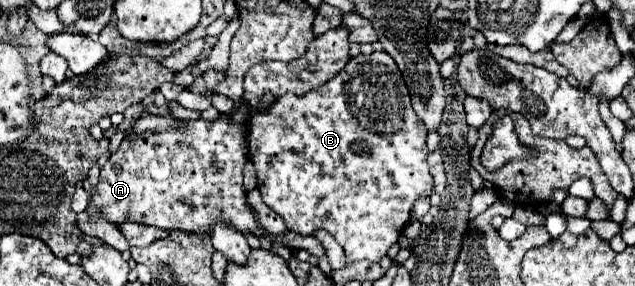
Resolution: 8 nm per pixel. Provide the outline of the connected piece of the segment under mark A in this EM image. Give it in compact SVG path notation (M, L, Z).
M225 115L217 121L187 121L187 127L181 131L167 133L145 133L145 135L129 135L123 139L119 149L109 157L105 167L101 169L97 193L89 203L91 219L95 209L101 209L103 217L115 225L123 221L123 217L137 219L145 225L155 225L163 229L183 229L183 231L209 231L209 223L217 217L223 217L241 233L255 233L257 237L263 229L255 223L253 215L247 209L247 197L243 191L243 165L247 161L247 129L243 125L233 125Z

